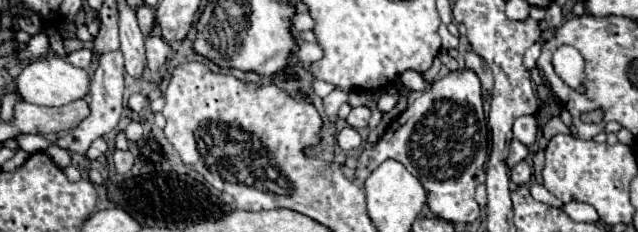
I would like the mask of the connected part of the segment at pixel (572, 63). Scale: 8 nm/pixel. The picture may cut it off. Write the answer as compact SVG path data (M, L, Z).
M560 46L554 52L552 64L564 84L568 84L570 88L574 88L580 94L586 92L586 88L584 88L584 58L578 50L574 50L572 46Z

